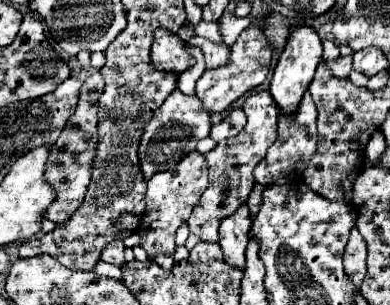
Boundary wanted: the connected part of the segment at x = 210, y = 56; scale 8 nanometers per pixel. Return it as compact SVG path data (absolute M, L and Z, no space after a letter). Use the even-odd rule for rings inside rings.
M192 37L188 43L200 47L204 51L204 57L206 57L206 69L216 69L220 65L226 65L228 59L230 59L230 49L222 43L212 43L212 41L206 41L202 37Z

